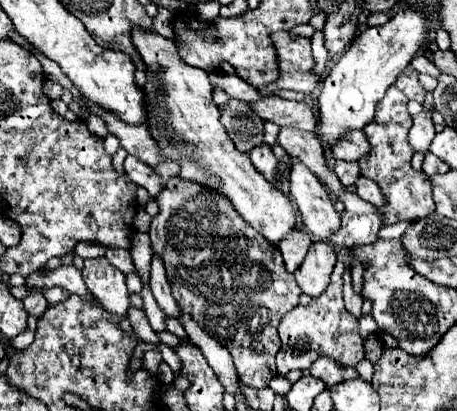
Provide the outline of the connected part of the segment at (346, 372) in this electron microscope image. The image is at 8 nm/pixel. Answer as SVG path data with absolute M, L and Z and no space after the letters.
M326 356L312 364L310 374L316 376L316 378L320 378L326 384L326 388L330 388L330 386L334 386L334 384L338 384L342 380L350 380L350 378L356 378L358 376L358 372L354 368L340 366L334 360L328 360Z

